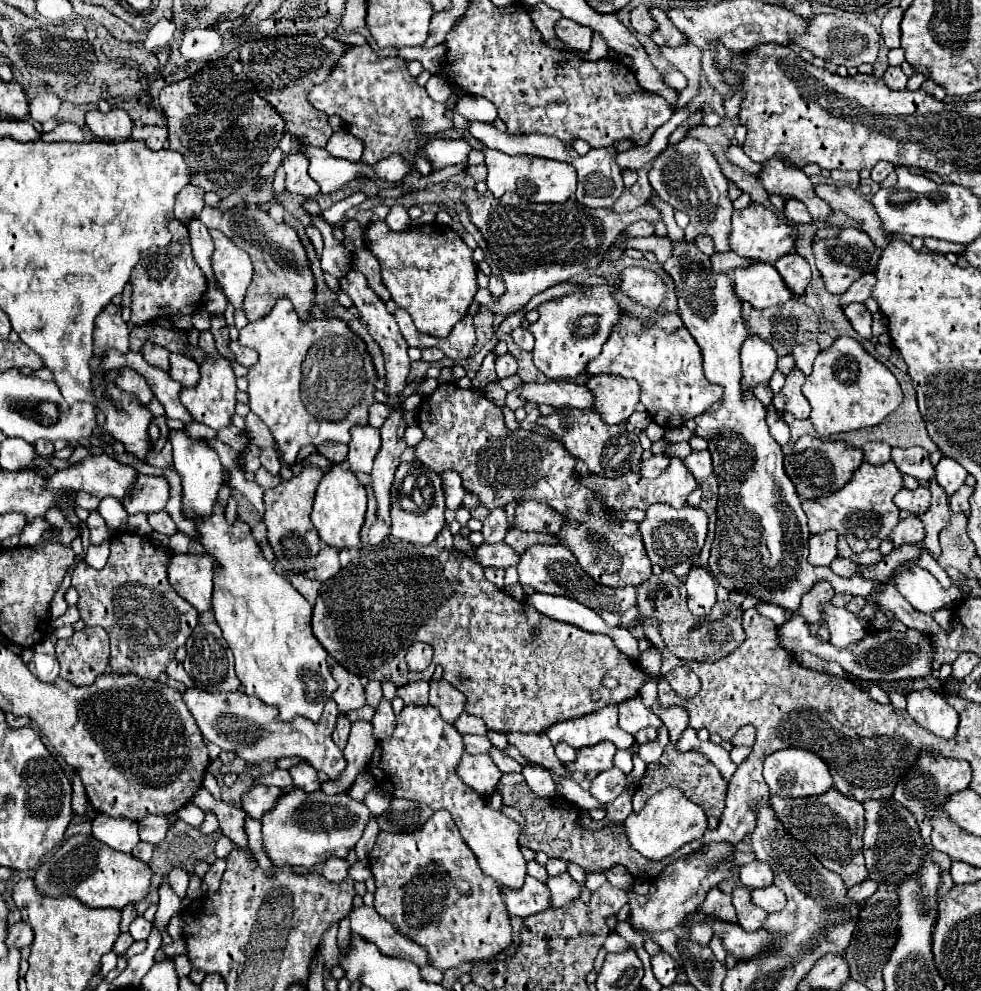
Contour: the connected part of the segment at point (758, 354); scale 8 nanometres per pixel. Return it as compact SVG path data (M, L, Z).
M750 333L746 341L740 347L740 359L742 359L742 375L744 375L744 387L752 389L758 383L768 383L772 373L776 371L776 351L766 339L760 339L760 335Z

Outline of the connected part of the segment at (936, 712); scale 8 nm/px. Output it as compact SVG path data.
M922 689L908 693L906 701L906 711L912 719L920 719L922 729L946 739L956 735L958 713L948 705L948 701L942 695L932 693L930 689Z

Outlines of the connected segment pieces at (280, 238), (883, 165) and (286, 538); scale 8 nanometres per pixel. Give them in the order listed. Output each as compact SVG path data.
M204 207L198 219L208 229L218 229L226 237L230 237L240 249L244 249L254 263L254 277L248 285L246 299L244 299L244 311L248 315L248 321L256 321L264 317L280 297L288 297L294 303L294 309L300 317L310 315L310 307L314 301L314 277L306 259L306 251L296 235L296 229L286 223L276 223L270 219L268 213L262 209L246 211L246 209L230 209L230 211L218 211L214 207Z
M880 161L880 163L876 163L876 167L872 169L872 181L882 183L892 171L894 171L894 165L892 165L892 163L888 163L888 161Z
M310 465L310 467L304 467L302 473L292 477L290 481L282 481L274 489L264 491L264 505L266 505L264 523L268 529L268 543L274 549L276 559L282 563L286 571L308 573L310 569L314 569L314 561L320 551L320 539L310 521L310 511L312 511L314 493L322 475L324 473L318 467Z

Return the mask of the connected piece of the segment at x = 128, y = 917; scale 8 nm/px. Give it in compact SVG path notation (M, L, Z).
M126 905L126 907L122 909L122 923L120 923L120 929L126 931L126 929L130 927L130 923L132 923L136 917L138 917L136 907L134 907L134 905Z

